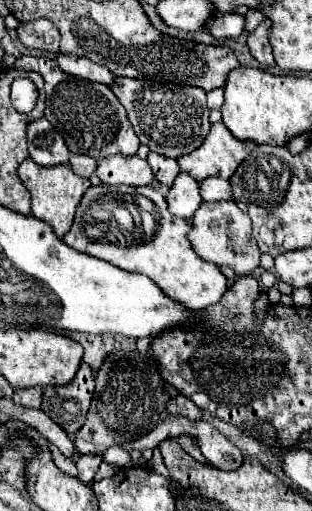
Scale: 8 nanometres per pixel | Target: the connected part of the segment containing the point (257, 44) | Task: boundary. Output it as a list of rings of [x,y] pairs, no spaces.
[[[270,20],[262,22],[250,36],[248,36],[248,48],[250,54],[264,66],[274,66],[274,56],[272,56],[272,48],[268,42],[268,30],[270,30]]]

